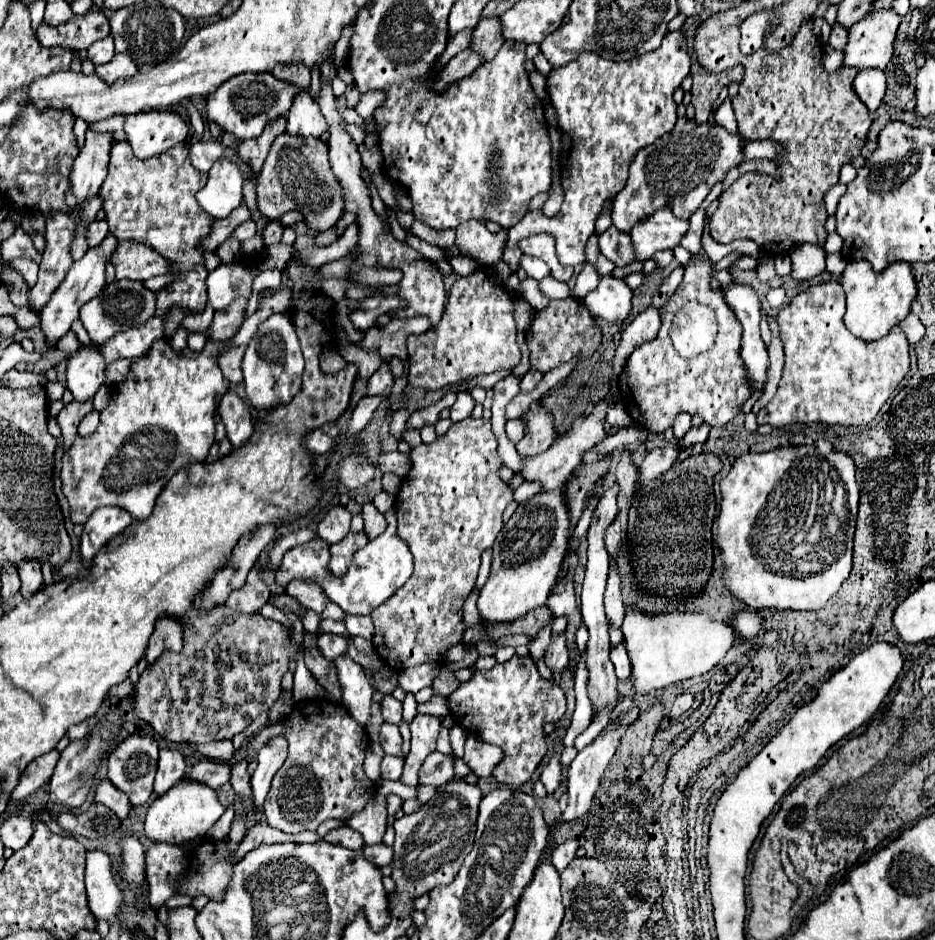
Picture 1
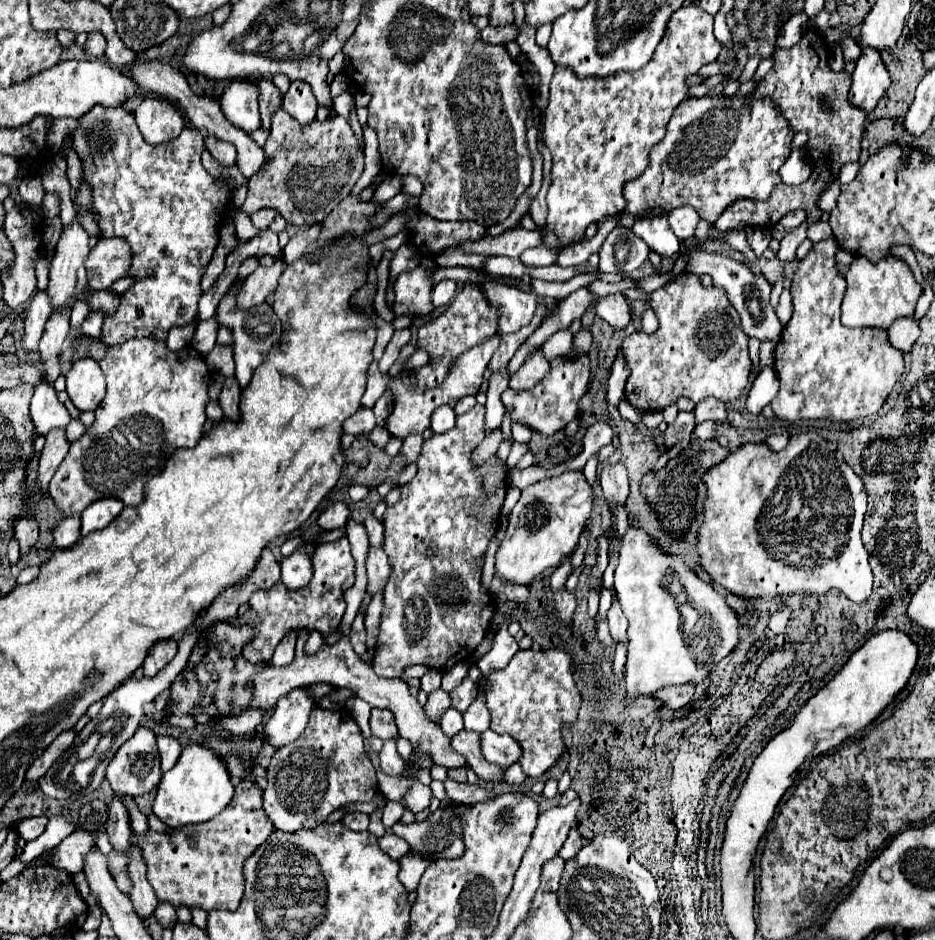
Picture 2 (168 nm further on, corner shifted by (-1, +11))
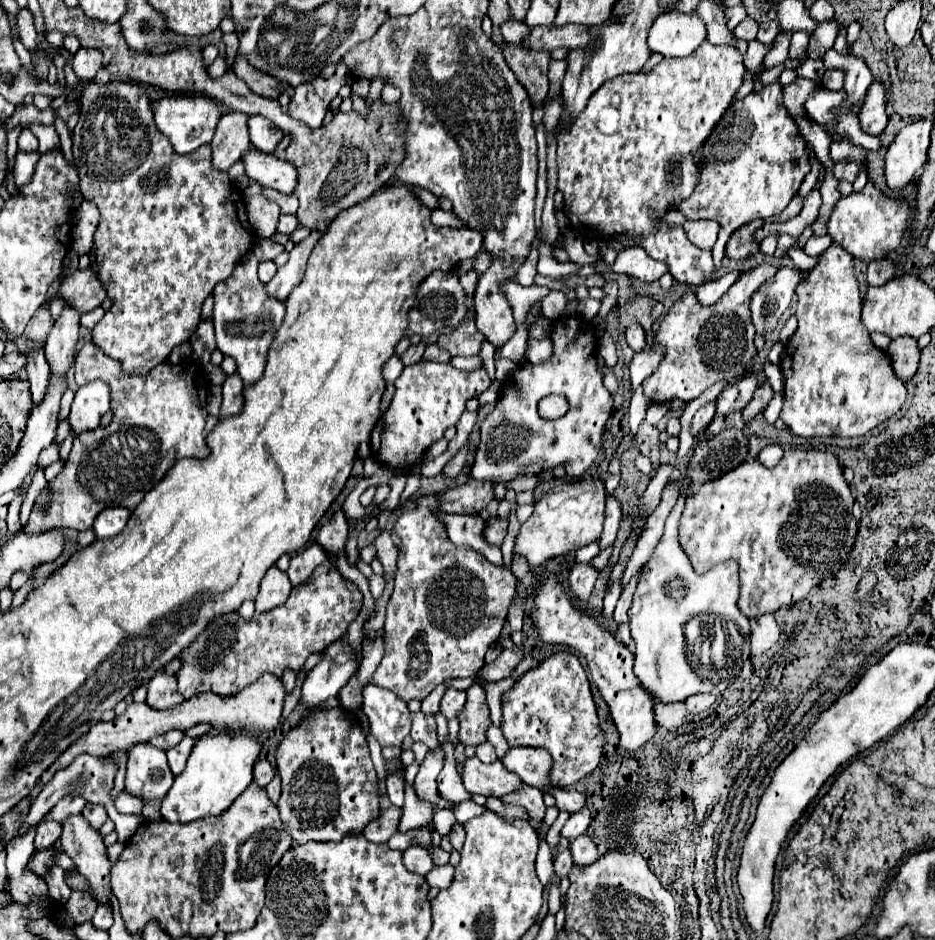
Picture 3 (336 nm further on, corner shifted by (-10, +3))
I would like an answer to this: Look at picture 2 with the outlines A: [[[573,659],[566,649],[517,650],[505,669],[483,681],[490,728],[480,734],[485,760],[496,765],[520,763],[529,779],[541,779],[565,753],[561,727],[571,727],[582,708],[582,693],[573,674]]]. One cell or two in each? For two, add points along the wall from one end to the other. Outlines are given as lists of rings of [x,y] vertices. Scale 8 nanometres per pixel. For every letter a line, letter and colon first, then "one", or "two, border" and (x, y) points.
A: two, border (490, 728), (496, 732), (508, 734), (520, 746), (522, 753), (519, 761)

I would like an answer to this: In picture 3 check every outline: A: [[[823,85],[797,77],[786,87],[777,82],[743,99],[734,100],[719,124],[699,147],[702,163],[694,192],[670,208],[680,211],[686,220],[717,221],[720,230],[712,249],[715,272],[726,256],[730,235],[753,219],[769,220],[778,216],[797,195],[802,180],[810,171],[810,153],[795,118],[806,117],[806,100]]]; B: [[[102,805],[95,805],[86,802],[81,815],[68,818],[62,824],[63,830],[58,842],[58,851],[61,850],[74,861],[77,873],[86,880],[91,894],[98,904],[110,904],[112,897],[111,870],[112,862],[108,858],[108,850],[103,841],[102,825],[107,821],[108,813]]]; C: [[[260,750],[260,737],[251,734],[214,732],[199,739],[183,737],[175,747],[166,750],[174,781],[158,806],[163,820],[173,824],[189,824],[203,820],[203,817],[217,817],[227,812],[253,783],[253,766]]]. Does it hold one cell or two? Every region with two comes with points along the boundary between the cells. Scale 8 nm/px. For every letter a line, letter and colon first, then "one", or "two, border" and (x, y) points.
A: two, border (783, 88), (783, 105), (794, 118)
B: two, border (81, 814), (89, 824), (101, 831)
C: two, border (197, 739), (189, 752), (185, 766), (174, 776)

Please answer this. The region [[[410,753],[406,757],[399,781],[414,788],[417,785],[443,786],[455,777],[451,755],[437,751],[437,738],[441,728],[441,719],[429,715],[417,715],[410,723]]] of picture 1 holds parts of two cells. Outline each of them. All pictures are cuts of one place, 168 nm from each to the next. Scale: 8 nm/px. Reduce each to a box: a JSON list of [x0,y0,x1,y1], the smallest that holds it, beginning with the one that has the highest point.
[[399,715,441,788],[418,751,455,786]]

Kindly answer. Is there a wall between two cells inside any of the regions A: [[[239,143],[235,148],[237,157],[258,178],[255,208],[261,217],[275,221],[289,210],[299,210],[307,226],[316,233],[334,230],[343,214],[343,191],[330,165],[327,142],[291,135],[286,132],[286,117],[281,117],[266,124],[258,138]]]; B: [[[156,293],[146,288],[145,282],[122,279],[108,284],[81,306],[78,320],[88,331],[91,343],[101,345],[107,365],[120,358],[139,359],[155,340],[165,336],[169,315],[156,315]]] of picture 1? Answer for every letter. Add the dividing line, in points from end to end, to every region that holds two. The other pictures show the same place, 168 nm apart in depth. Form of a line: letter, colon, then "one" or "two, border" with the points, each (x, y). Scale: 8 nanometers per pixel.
A: two, border (285, 132), (280, 133), (273, 140), (258, 175)
B: two, border (155, 315), (139, 327), (131, 327), (128, 330), (119, 331), (101, 345)

